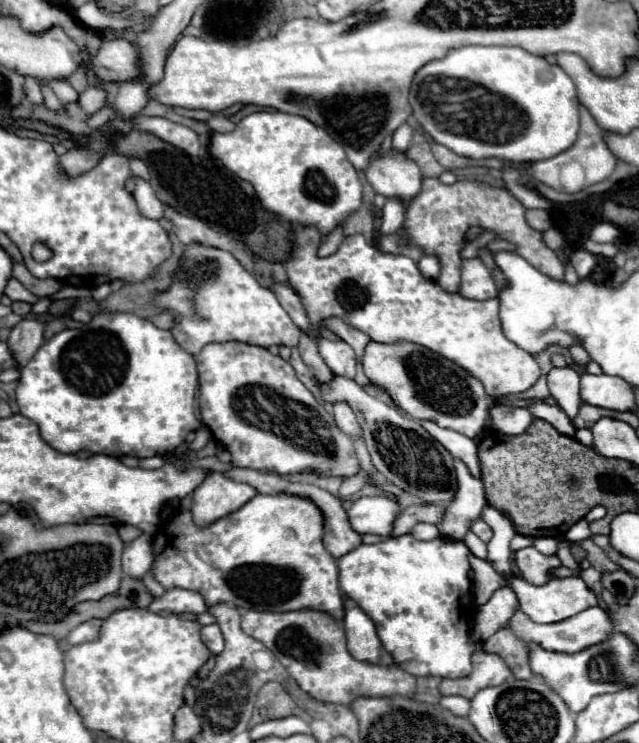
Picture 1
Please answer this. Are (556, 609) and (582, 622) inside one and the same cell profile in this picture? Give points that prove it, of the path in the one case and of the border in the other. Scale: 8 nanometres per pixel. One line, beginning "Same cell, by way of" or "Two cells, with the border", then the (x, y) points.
Two cells, with the border (530, 617), (535, 623), (558, 623), (573, 617), (573, 615), (577, 615), (577, 613), (581, 613), (581, 611), (585, 611), (585, 609), (598, 606)

